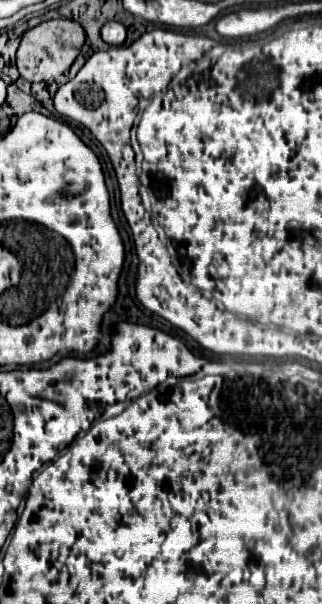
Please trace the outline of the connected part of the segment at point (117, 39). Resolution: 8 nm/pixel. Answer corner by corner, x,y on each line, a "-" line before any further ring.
106,22
100,30
100,36
110,46
120,46
126,40
126,28
120,22

